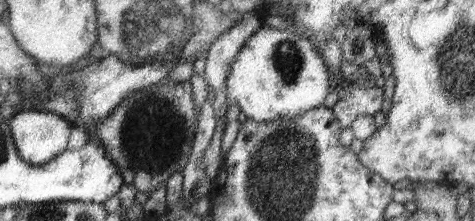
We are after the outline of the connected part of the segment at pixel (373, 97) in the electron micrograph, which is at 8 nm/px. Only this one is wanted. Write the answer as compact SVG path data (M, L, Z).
M351 82L350 85L349 94L345 94L331 108L342 130L350 127L357 116L374 116L375 113L379 113L384 100L381 87L365 85L363 89L360 89L355 82Z

